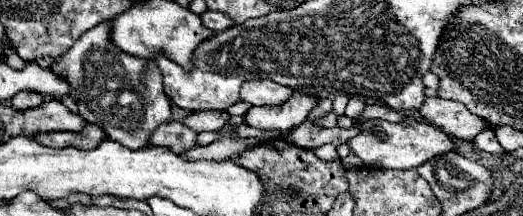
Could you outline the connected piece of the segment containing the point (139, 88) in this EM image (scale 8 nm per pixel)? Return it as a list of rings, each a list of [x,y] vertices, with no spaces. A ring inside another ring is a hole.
[[[110,21],[86,31],[68,53],[60,55],[50,71],[70,83],[70,97],[78,105],[78,115],[102,127],[108,139],[130,149],[146,147],[154,129],[170,119],[170,99],[162,89],[162,75],[156,63],[132,57],[112,45]]]

